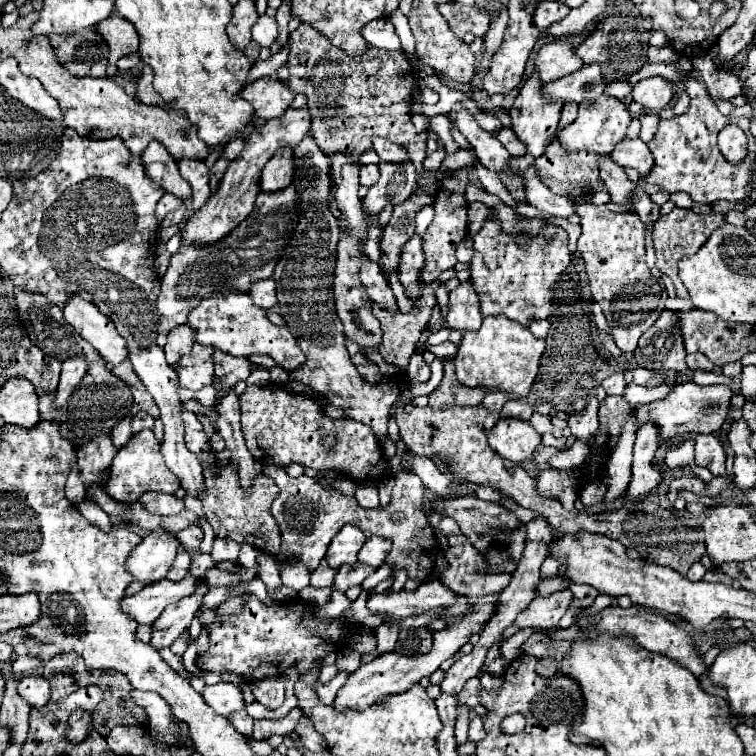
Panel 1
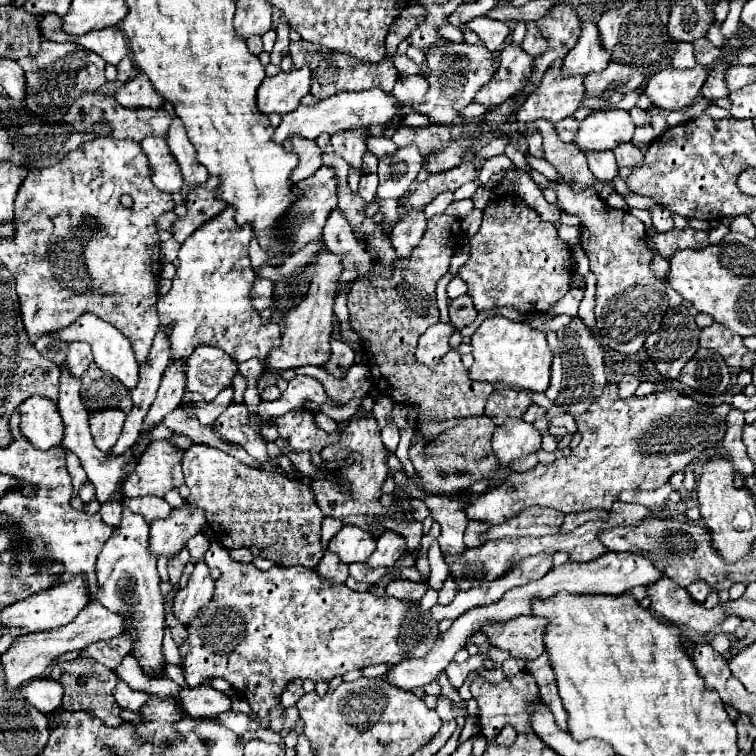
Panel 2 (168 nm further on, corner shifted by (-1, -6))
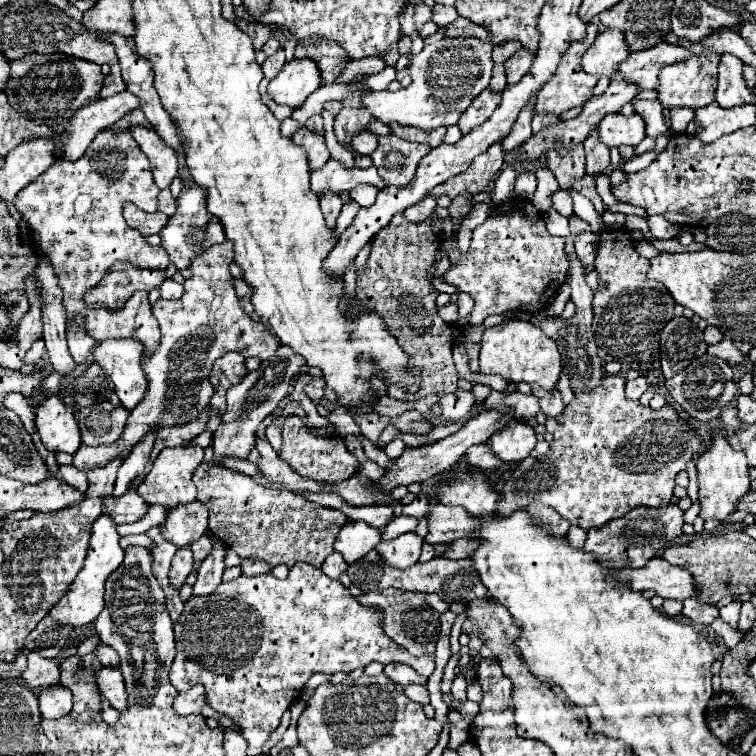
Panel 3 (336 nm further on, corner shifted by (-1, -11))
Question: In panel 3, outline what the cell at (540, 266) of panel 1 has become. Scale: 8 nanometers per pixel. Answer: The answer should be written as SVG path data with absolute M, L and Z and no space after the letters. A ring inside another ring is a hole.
M517 198L493 206L491 212L493 214L475 228L467 254L461 254L459 262L443 274L447 284L453 284L459 292L467 292L475 300L467 316L469 326L479 326L487 316L511 310L541 312L559 292L569 268L565 238L547 232L543 216L531 202Z

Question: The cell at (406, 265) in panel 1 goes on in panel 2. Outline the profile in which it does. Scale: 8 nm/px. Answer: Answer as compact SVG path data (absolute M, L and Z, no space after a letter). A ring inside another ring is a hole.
M423 211L407 213L403 219L399 219L395 223L395 227L391 231L391 241L393 241L393 249L399 255L399 259L407 259L411 255L411 251L423 237L425 223L427 223L427 219L425 219Z

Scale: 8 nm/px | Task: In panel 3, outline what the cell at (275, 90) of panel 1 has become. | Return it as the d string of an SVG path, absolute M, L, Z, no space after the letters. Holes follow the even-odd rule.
M293 58L283 66L277 78L269 82L267 92L277 104L299 108L321 84L321 72L313 60Z

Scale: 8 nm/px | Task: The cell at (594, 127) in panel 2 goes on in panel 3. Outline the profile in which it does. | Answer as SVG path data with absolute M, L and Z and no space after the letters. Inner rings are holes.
M639 114L605 116L599 124L599 136L607 146L637 146L645 138L645 120Z

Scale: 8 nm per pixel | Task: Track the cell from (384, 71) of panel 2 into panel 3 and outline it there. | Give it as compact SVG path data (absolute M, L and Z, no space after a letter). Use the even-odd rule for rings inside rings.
M319 36L299 40L295 58L315 60L325 84L333 84L333 80L339 76L341 68L347 64L347 54L335 42L331 42L327 38L319 38Z

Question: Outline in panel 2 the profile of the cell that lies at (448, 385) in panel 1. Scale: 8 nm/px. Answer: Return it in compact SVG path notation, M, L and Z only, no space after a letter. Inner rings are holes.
M433 215L427 221L427 229L411 257L403 263L395 263L393 269L375 265L373 273L369 279L359 277L353 281L351 291L347 293L347 307L351 315L351 327L361 335L367 359L369 359L369 369L375 379L377 389L393 397L397 403L409 403L419 409L419 421L423 419L447 419L447 417L471 417L471 415L483 415L485 403L489 395L493 393L493 385L489 383L475 383L469 379L467 369L463 367L461 355L456 351L449 351L439 362L434 370L427 369L415 361L415 347L419 337L435 323L439 323L439 309L435 301L435 285L437 281L447 273L449 261L455 253L453 247L457 247L463 241L465 233L461 229L461 219L455 219L451 215Z

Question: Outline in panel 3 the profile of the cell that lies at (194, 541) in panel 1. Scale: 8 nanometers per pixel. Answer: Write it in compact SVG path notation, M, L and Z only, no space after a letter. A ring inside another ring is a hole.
M203 534L203 536L201 536L197 542L193 542L189 548L191 548L191 552L193 552L195 562L199 564L199 562L203 560L203 556L207 556L207 552L211 552L211 540L209 540L207 534Z

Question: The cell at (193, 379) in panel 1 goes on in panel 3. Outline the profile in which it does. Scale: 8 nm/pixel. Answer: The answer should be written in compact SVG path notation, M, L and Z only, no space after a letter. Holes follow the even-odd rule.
M227 352L223 358L215 362L211 372L211 384L215 388L211 406L217 408L219 414L223 414L223 408L225 408L225 392L231 386L239 384L239 380L243 380L245 374L247 374L245 358L239 352Z

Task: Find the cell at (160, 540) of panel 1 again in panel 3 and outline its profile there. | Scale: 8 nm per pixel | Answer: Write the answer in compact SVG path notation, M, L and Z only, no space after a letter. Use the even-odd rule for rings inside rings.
M201 502L179 504L169 510L161 528L163 536L175 546L189 546L207 530L207 508Z

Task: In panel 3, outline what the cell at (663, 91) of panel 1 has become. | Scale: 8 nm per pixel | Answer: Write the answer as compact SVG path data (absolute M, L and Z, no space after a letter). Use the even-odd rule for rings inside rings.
M691 54L689 58L669 64L659 74L659 102L665 108L673 106L687 106L687 108L701 108L715 100L717 90L717 66L719 66L719 54L709 54L711 60L705 54Z

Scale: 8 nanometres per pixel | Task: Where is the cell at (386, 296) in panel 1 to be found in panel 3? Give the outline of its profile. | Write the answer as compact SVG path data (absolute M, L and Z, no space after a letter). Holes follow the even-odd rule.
M323 190L323 192L319 192L319 202L321 202L321 210L323 210L323 216L325 216L327 224L335 226L337 216L339 216L341 206L343 206L341 198L331 190Z

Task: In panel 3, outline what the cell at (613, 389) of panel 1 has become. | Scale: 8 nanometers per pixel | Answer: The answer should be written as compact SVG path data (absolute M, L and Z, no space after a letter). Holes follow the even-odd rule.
M639 376L639 378L635 378L635 380L627 380L627 386L625 386L625 394L627 394L627 398L631 398L631 400L639 400L641 398L641 394L647 390L647 380L643 378L643 376Z

